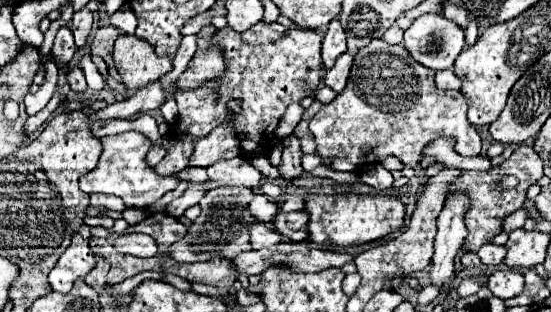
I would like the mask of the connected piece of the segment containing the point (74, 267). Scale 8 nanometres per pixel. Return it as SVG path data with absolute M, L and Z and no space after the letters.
M76 233L72 237L72 243L68 245L68 249L60 255L58 263L48 273L48 281L54 291L68 293L72 289L74 281L84 277L94 265L96 265L94 253L92 253L88 241L80 233Z

